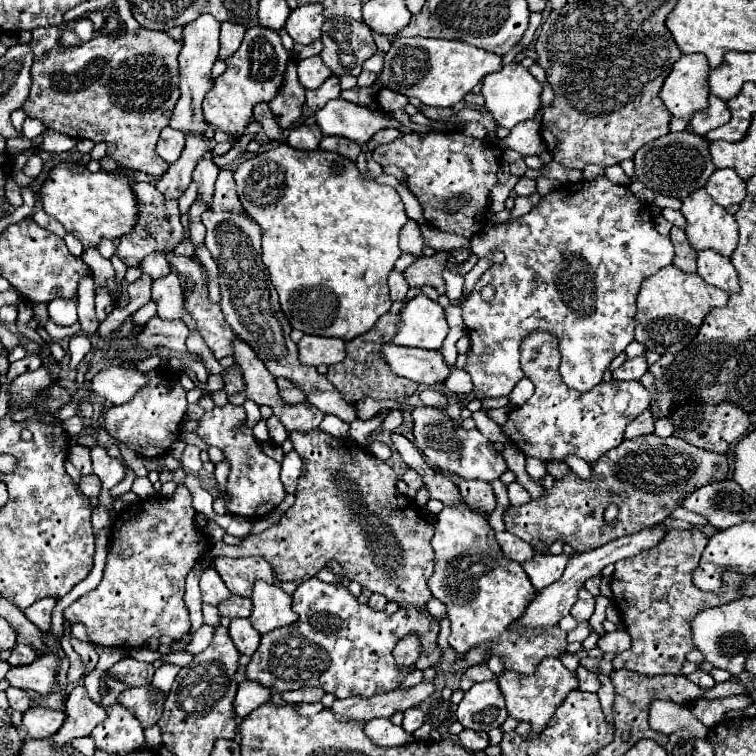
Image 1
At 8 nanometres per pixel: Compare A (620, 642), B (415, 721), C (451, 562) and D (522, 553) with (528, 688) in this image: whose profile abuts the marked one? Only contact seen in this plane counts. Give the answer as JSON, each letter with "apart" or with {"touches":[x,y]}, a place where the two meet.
{"A":"apart","B":"apart","C":{"touches":[535,667]},"D":"apart"}

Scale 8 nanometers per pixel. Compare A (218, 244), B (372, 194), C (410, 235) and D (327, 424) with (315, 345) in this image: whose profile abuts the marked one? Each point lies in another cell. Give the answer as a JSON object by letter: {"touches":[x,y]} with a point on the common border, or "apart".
{"A":{"touches":[300,360]},"B":{"touches":[326,336]},"C":"apart","D":"apart"}

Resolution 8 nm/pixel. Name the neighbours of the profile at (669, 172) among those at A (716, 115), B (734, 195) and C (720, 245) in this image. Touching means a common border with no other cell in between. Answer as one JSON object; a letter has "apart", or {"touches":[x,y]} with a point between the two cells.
{"A":{"touches":[696,133]},"B":{"touches":[709,177]},"C":{"touches":[693,192]}}

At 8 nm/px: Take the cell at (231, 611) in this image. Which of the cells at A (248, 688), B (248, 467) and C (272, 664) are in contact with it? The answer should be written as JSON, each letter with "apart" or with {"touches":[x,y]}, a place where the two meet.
{"A":"apart","B":"apart","C":"apart"}

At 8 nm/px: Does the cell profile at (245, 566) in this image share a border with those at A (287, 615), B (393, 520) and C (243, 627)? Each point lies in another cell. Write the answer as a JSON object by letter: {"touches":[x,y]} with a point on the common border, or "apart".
{"A":{"touches":[255,581]},"B":{"touches":[250,556]},"C":"apart"}

